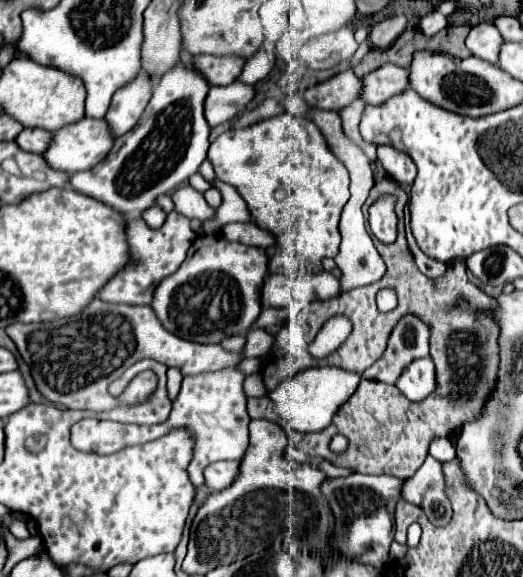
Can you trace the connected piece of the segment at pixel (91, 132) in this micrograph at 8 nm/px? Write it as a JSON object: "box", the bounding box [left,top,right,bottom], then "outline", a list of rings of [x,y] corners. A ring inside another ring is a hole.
{"box":[42,117,114,175],"outline":[[[82,117],[82,121],[76,121],[74,125],[64,125],[62,129],[58,129],[58,133],[52,133],[50,147],[46,149],[46,153],[42,153],[42,157],[52,169],[72,175],[76,171],[92,169],[96,163],[100,163],[108,155],[112,143],[114,139],[104,119],[98,121],[92,117]]]}

